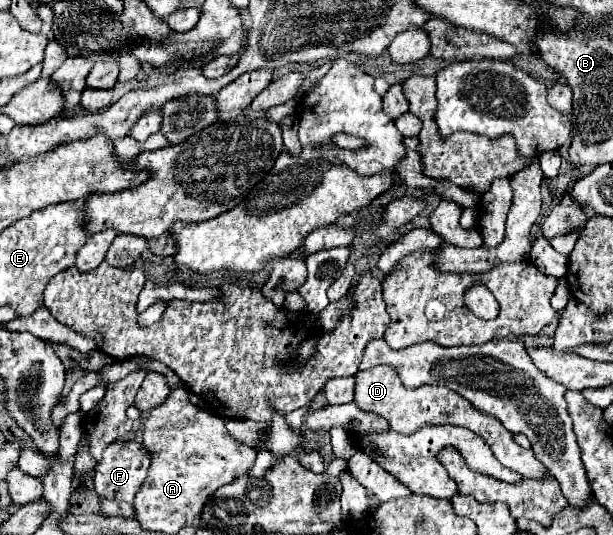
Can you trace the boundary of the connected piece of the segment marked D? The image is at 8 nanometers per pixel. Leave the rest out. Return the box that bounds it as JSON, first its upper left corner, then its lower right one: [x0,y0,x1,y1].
[354,366,546,478]

